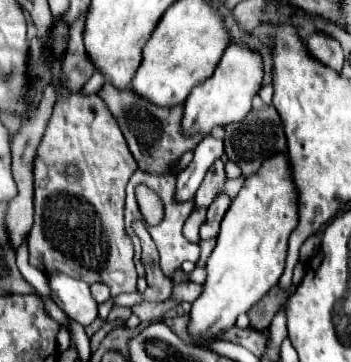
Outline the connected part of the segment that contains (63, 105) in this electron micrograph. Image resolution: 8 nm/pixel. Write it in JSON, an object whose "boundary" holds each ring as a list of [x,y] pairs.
{"boundary":[[[70,94],[60,98],[54,106],[52,118],[40,142],[34,160],[34,226],[28,232],[30,264],[44,274],[64,272],[72,278],[84,280],[88,284],[106,282],[112,296],[136,290],[136,270],[134,270],[134,250],[132,242],[124,232],[124,198],[126,184],[136,172],[136,160],[128,150],[128,144],[118,128],[118,122],[106,108],[106,102],[98,96]]]}

